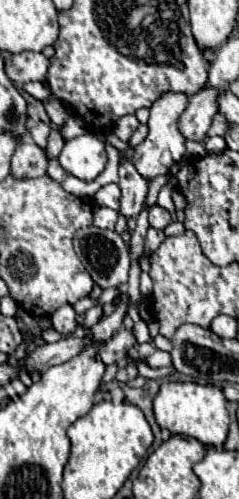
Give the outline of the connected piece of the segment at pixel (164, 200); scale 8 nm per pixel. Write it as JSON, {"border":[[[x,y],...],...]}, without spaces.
{"border":[[[171,178],[169,184],[161,188],[159,198],[157,198],[157,204],[159,204],[161,208],[165,208],[165,210],[169,210],[169,212],[173,214],[173,212],[175,212],[175,206],[173,206],[173,200],[171,200],[171,188],[175,188],[175,178]]]}

